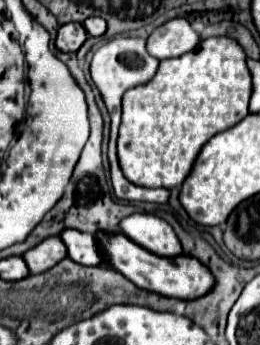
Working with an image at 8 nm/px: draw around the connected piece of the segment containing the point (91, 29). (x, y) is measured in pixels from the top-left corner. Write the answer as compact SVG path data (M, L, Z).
M88 17L88 19L84 21L84 27L86 27L88 35L100 37L100 35L104 35L104 31L106 31L106 21L104 21L102 17Z

